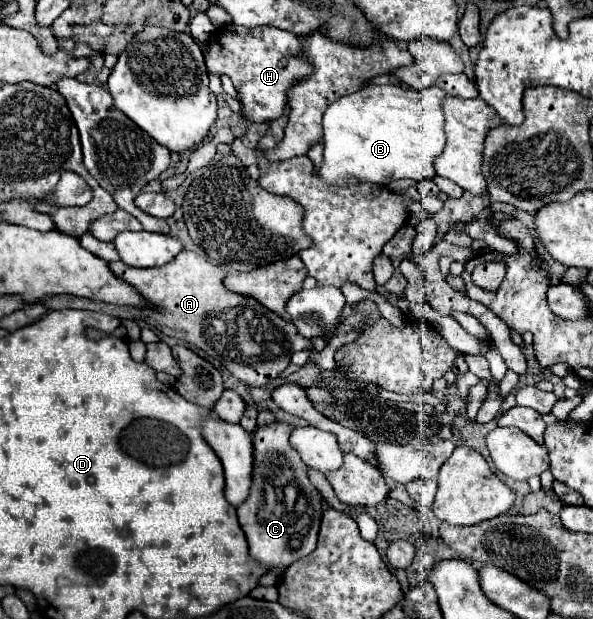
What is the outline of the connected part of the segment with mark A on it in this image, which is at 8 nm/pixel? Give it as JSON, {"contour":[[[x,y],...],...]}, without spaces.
{"contour":[[[183,250],[173,262],[159,268],[133,268],[123,262],[111,262],[109,268],[115,276],[137,288],[155,308],[165,310],[129,310],[129,318],[145,320],[163,334],[197,346],[249,386],[265,386],[275,380],[289,366],[293,352],[311,348],[311,342],[303,338],[291,322],[275,316],[257,300],[251,300],[251,296],[227,290],[223,284],[227,270],[207,262],[195,252]]]}

